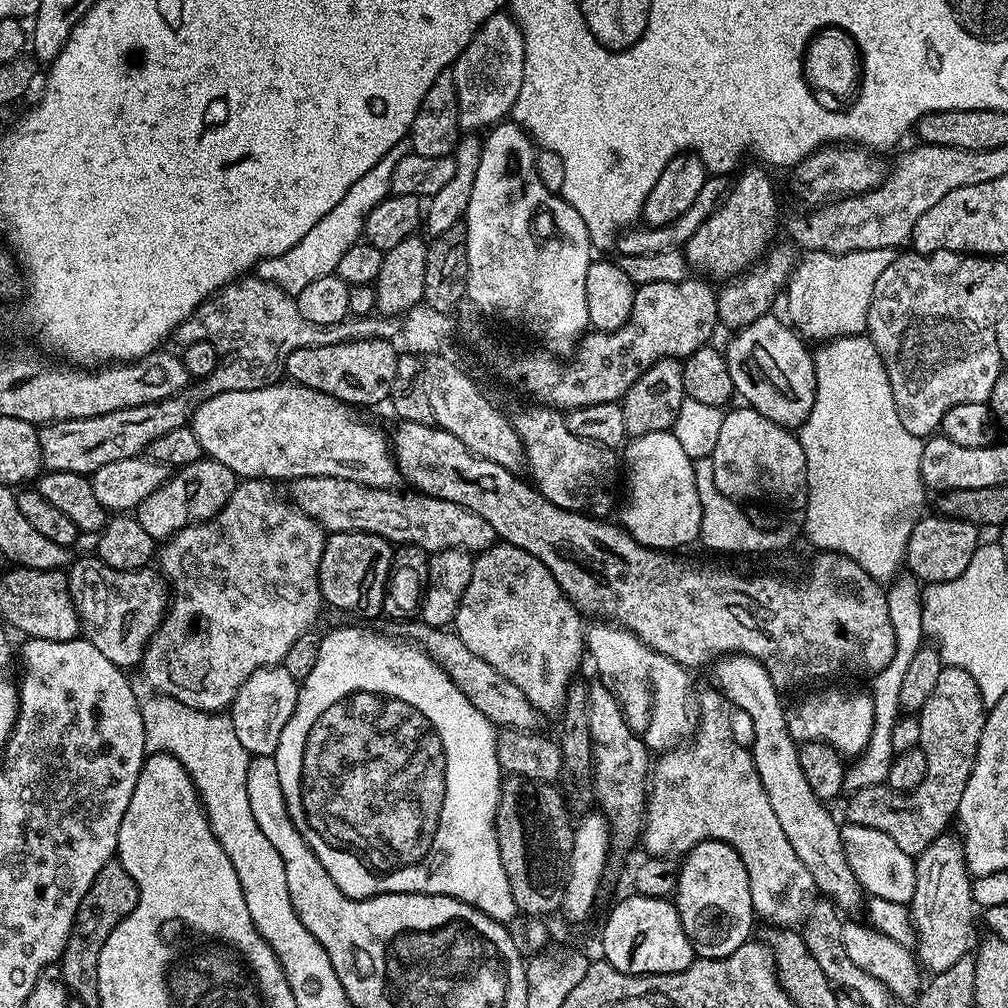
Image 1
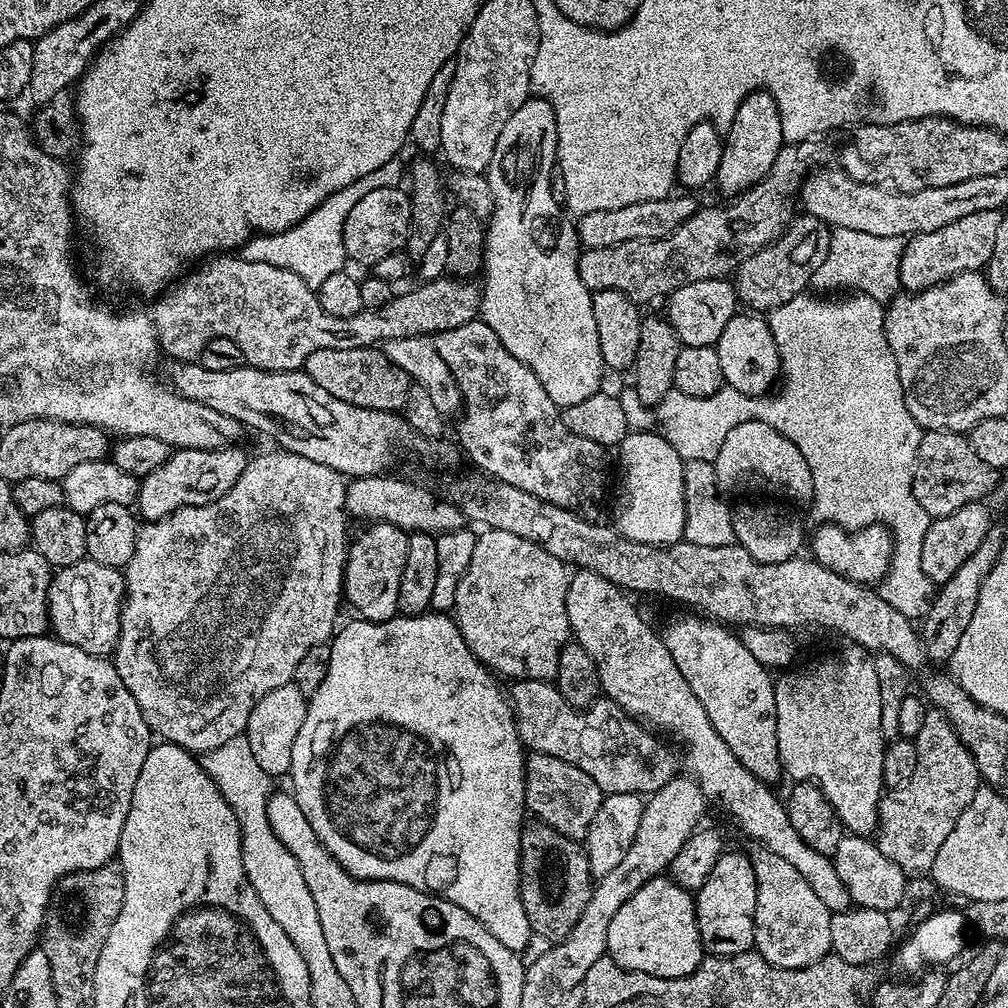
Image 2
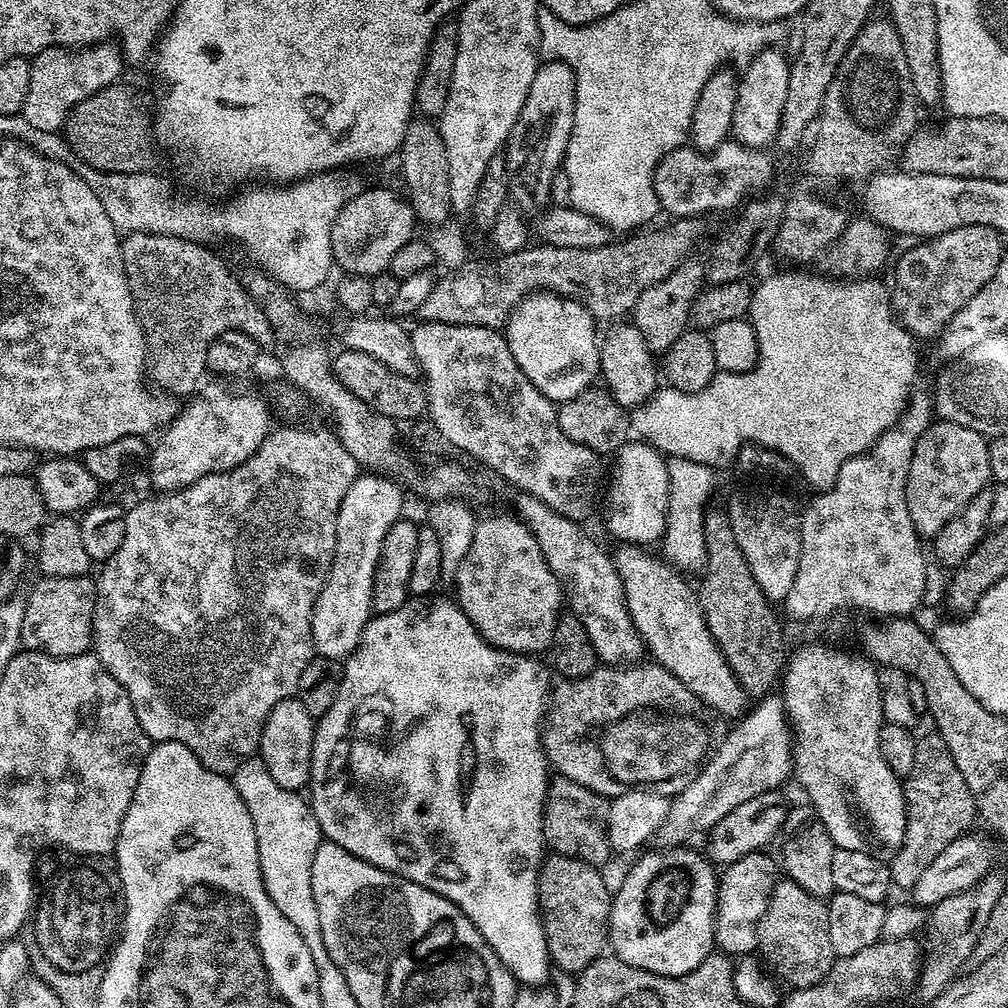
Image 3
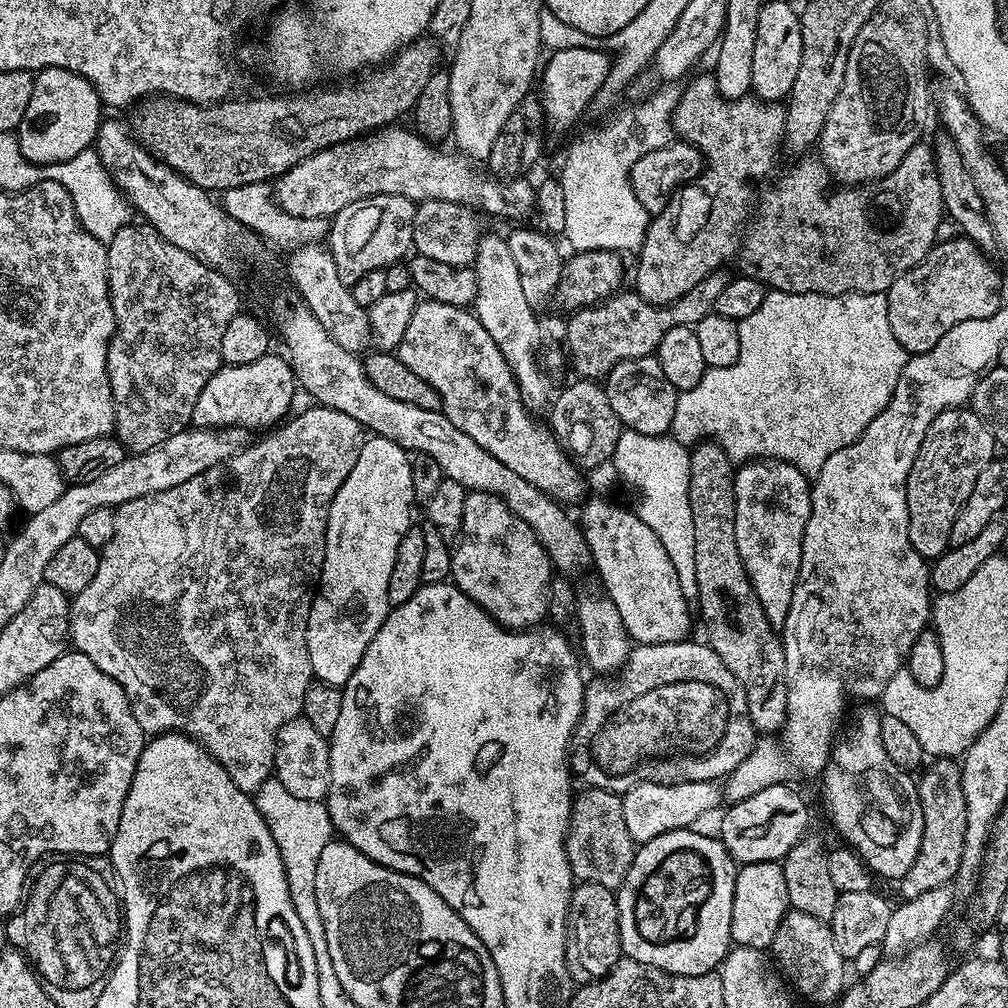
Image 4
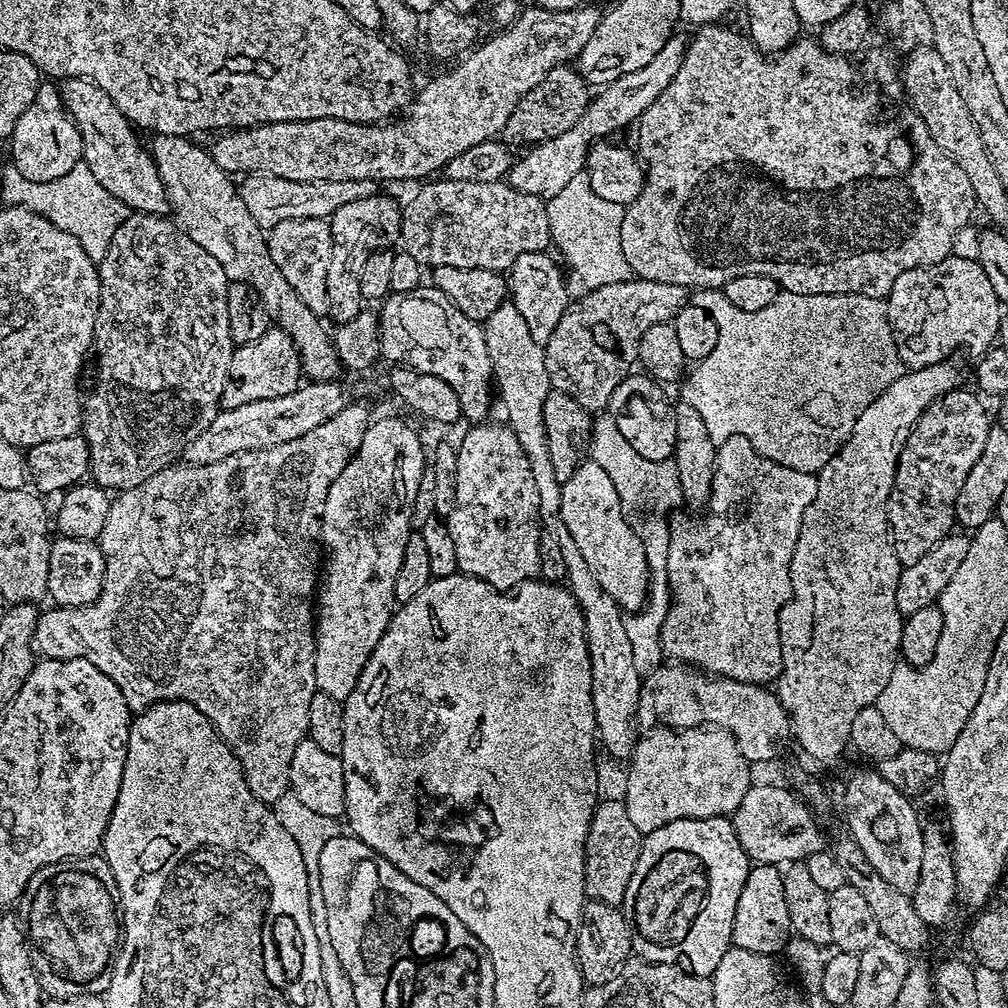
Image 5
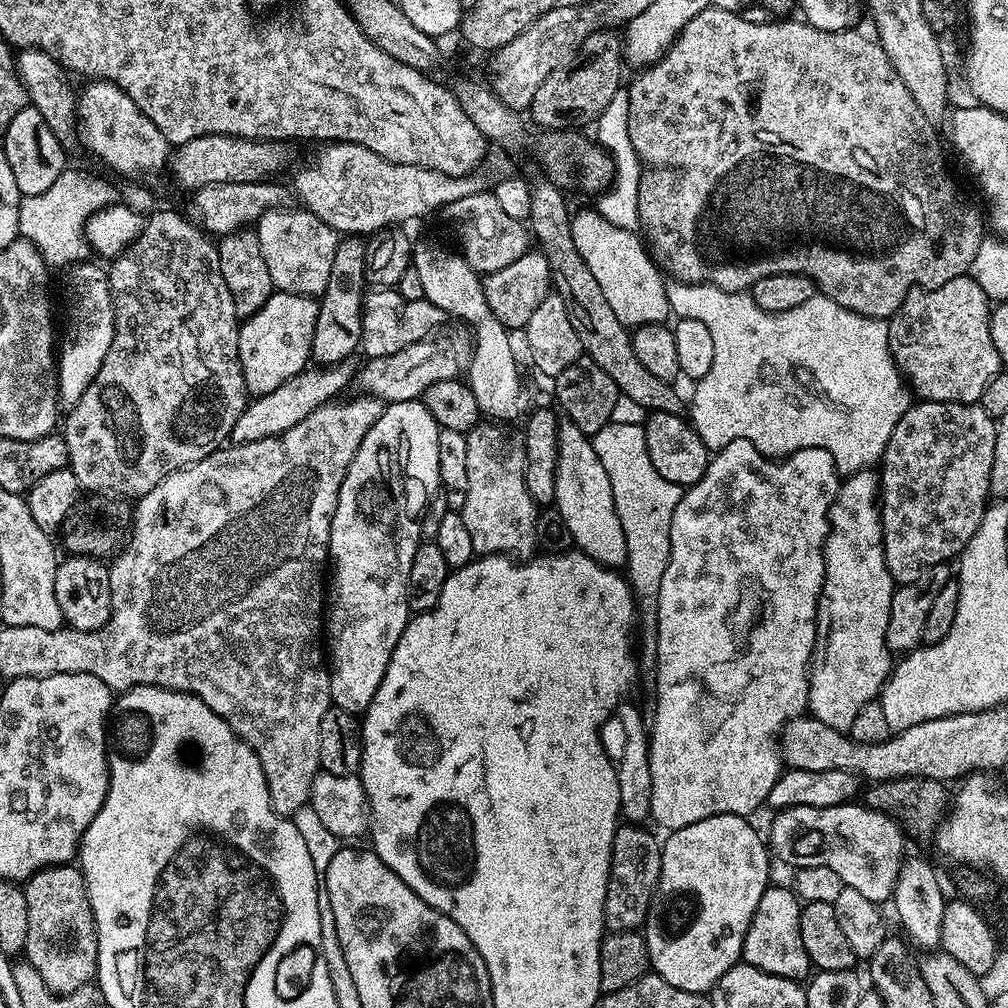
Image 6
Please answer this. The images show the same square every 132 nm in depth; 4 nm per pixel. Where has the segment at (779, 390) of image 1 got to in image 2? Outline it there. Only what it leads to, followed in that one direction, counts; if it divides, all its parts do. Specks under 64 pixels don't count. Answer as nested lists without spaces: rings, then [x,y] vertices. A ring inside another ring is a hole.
[[[737,314],[726,322],[726,330],[714,345],[718,363],[722,365],[724,383],[747,396],[771,393],[781,379],[780,355],[767,319],[760,314]]]

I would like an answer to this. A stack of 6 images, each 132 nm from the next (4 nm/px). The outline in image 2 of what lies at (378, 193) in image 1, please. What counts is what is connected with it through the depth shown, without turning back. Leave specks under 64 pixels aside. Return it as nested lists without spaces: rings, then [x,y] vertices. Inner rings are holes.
[[[397,158],[386,162],[386,166],[378,166],[378,170],[373,170],[371,174],[366,174],[366,178],[358,178],[358,182],[354,182],[350,186],[342,186],[342,190],[330,194],[315,210],[310,214],[306,214],[306,218],[302,218],[302,222],[298,222],[281,232],[266,232],[252,237],[252,239],[240,245],[238,255],[246,262],[266,262],[270,266],[282,266],[282,270],[290,270],[294,274],[298,274],[298,278],[302,278],[302,282],[309,284],[312,289],[320,288],[322,282],[326,282],[326,278],[330,278],[330,274],[341,271],[345,267],[346,257],[344,254],[344,243],[342,242],[342,226],[346,226],[346,214],[350,214],[350,209],[365,194],[370,194],[370,190],[397,187],[401,183],[400,179],[403,176],[405,179],[406,176],[406,164],[403,164],[402,161],[403,159]]]

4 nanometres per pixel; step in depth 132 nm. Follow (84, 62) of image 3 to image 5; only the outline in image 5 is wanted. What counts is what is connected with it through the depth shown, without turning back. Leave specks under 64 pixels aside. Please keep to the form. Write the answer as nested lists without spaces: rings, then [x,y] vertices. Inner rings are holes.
[[[50,82],[41,83],[34,100],[15,122],[8,143],[12,156],[11,167],[18,170],[27,181],[50,182],[62,178],[83,159],[80,131],[64,110],[59,89]]]

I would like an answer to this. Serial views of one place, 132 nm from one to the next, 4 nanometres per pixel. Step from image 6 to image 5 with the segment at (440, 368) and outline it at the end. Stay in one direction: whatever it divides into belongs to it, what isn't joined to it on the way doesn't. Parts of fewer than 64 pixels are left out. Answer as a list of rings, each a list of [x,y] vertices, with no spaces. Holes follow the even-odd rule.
[[[319,380],[305,383],[290,394],[282,394],[282,398],[262,398],[262,402],[225,408],[217,411],[214,422],[210,422],[206,430],[185,443],[182,456],[190,464],[209,464],[222,462],[222,458],[234,454],[282,446],[282,442],[294,442],[294,438],[302,438],[302,434],[310,434],[310,430],[322,426],[322,422],[330,422],[349,402],[350,396],[340,382]]]

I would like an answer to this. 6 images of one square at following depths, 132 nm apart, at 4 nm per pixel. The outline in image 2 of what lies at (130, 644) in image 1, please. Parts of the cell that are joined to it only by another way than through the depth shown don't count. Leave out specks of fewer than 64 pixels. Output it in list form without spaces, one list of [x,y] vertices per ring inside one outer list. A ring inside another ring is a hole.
[[[87,558],[74,562],[74,566],[59,569],[53,575],[48,591],[48,622],[51,631],[56,639],[70,646],[78,646],[78,650],[86,650],[86,654],[111,657],[120,637],[120,612],[124,608],[124,594],[124,574],[121,569],[102,566],[102,562]]]

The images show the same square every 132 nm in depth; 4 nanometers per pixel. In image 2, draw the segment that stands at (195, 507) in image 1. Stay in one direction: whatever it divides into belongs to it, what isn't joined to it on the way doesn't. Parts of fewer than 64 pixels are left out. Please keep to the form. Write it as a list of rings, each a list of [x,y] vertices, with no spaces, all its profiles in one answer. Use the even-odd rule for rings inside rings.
[[[240,446],[175,449],[168,460],[154,470],[154,474],[140,480],[140,493],[136,496],[139,515],[148,522],[161,520],[180,508],[209,504],[222,498],[222,494],[226,494],[230,486],[238,482],[249,459],[249,453],[244,453]]]

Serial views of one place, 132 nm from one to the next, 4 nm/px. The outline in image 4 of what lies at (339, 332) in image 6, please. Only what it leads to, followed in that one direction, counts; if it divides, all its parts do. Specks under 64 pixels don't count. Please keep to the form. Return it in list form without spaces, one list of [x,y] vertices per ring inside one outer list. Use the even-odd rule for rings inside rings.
[[[378,194],[350,202],[350,206],[331,217],[326,247],[332,253],[334,266],[338,266],[338,278],[350,286],[358,282],[362,274],[370,274],[370,270],[385,269],[390,264],[401,263],[413,247],[416,207],[413,201],[404,196]]]

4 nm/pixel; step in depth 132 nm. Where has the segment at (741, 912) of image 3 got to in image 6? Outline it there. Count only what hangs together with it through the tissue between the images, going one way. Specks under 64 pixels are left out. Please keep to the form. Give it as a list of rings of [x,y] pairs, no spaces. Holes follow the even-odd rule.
[[[769,886],[762,894],[762,899],[758,901],[758,910],[754,910],[750,930],[746,930],[743,963],[758,970],[766,970],[766,974],[774,974],[797,982],[803,981],[809,975],[810,961],[806,954],[806,946],[802,946],[801,907],[802,901],[791,887]]]

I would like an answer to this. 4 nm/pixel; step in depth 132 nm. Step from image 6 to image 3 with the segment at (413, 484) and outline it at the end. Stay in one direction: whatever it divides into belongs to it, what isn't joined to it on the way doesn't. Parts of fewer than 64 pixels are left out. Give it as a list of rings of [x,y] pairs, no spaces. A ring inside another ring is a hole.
[[[360,474],[346,490],[346,498],[342,498],[342,506],[336,515],[336,553],[328,571],[326,582],[314,602],[312,615],[312,646],[317,656],[325,656],[331,660],[345,661],[360,644],[362,630],[368,625],[374,613],[372,611],[372,591],[374,590],[374,574],[382,554],[382,546],[390,526],[401,519],[404,508],[404,496],[401,485],[395,479],[384,474]]]

